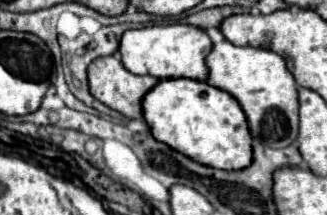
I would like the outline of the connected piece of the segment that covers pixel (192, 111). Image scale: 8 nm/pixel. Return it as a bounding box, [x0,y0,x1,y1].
[142,79,252,169]

